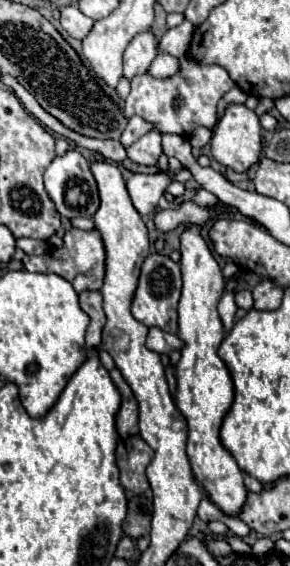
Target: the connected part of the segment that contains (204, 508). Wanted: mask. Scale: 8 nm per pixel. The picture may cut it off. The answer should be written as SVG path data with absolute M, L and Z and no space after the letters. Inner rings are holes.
M203 499L199 503L199 511L197 511L199 519L209 523L209 521L225 521L225 513L219 511L219 507L215 507L215 503L211 503L209 499Z

